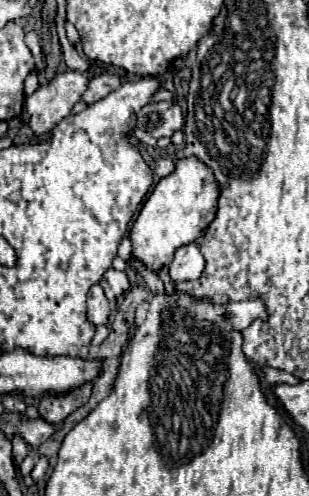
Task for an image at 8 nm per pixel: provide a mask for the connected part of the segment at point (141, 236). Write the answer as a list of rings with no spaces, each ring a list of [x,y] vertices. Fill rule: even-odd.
[[[194,157],[178,159],[176,171],[158,181],[130,229],[134,259],[154,273],[160,271],[172,261],[176,249],[196,241],[202,231],[212,223],[212,207],[216,207],[216,203],[218,183],[212,171]]]

